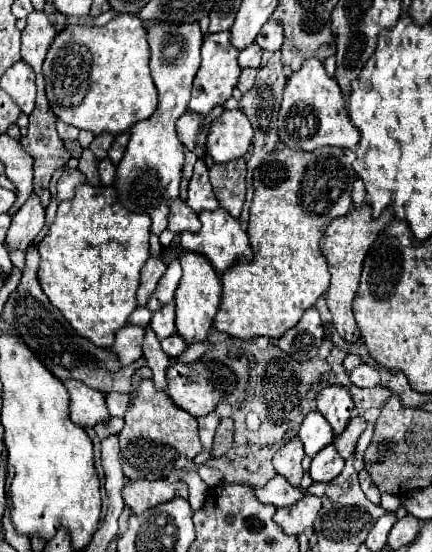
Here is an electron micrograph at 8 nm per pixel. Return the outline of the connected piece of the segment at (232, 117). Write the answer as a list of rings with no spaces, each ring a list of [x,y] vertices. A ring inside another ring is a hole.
[[[225,110],[211,122],[207,134],[207,154],[215,162],[229,162],[247,154],[253,128],[241,110]]]

